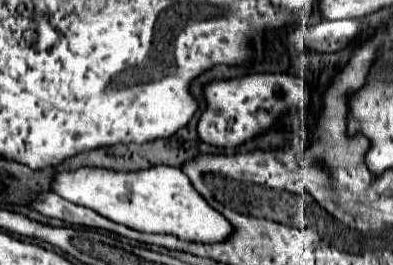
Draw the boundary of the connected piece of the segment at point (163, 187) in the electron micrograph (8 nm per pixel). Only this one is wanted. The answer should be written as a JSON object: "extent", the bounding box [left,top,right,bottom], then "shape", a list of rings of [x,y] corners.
{"extent":[51,166,231,244],"shape":[[[83,166],[77,170],[65,170],[55,174],[51,180],[51,190],[61,198],[87,206],[97,214],[137,228],[141,232],[161,232],[161,234],[175,234],[185,240],[201,240],[205,244],[223,240],[223,236],[231,234],[231,224],[219,212],[213,212],[211,206],[191,188],[187,176],[175,166],[151,166],[145,170],[109,170],[109,168],[95,168]]]}

